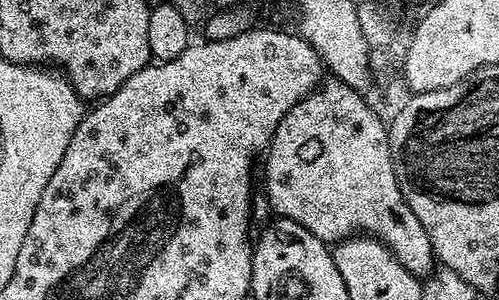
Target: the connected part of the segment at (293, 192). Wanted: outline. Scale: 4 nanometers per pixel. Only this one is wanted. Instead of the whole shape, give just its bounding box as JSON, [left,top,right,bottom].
[264,78,434,278]

